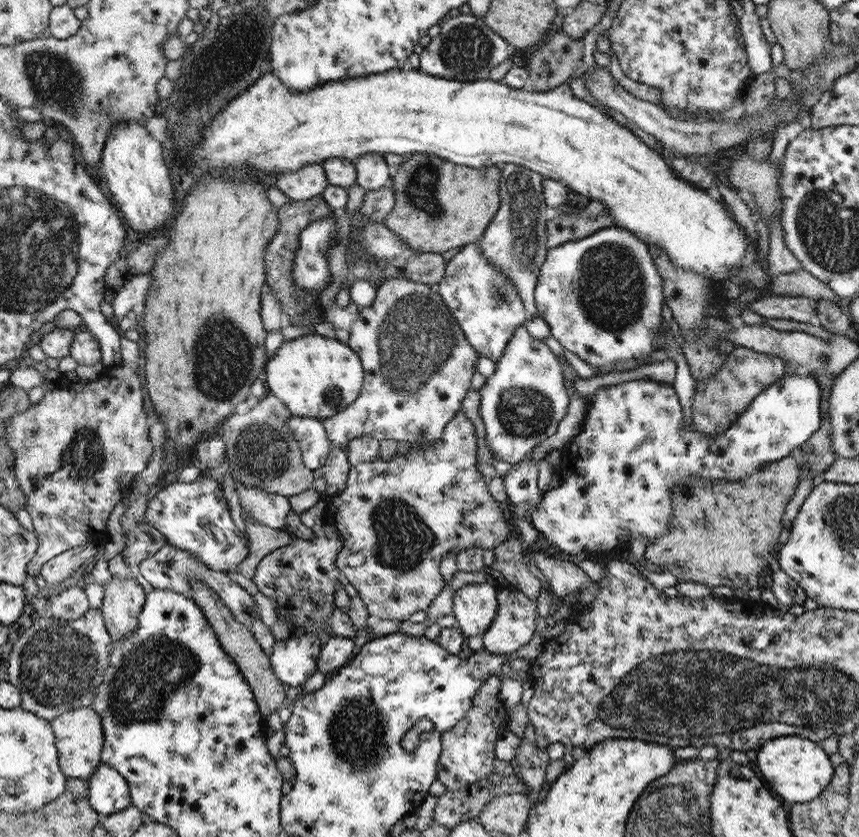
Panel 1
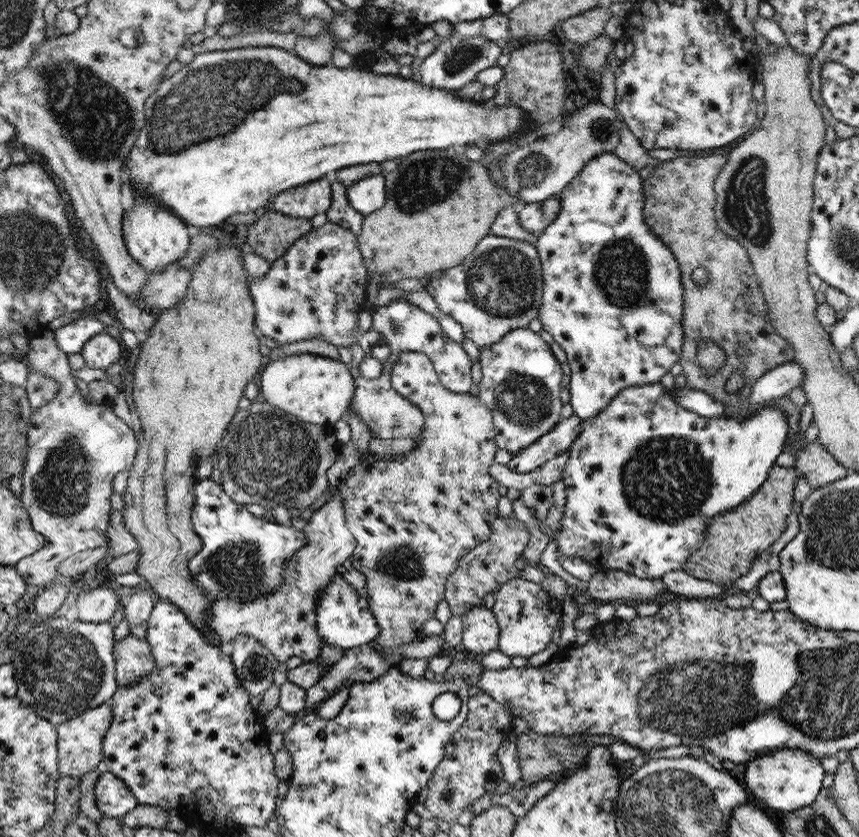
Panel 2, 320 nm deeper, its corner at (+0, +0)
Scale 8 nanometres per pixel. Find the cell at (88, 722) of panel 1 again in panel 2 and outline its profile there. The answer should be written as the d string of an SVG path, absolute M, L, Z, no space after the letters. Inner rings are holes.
M109 702L61 724L58 730L59 753L61 756L60 770L62 774L71 777L83 777L104 764L105 740L114 723L114 704Z

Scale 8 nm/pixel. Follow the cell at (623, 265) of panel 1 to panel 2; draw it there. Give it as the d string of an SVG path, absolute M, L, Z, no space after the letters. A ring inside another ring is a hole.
M614 152L604 153L590 160L583 170L579 172L578 176L572 179L571 183L567 184L567 187L564 188L559 197L559 215L556 216L556 220L550 226L542 231L540 236L537 236L537 241L535 242L539 248L539 256L543 265L544 284L542 306L539 308L539 320L542 323L543 329L549 332L553 336L553 339L564 349L564 352L566 352L567 363L571 368L570 380L567 381L570 397L567 401L569 401L570 406L573 408L573 414L578 415L580 419L584 420L598 415L625 388L658 382L681 359L680 354L683 354L682 342L685 342L685 332L682 332L682 268L679 261L675 259L675 255L671 249L651 231L650 226L647 224L646 213L644 213L646 194L643 188L643 179L640 177L638 170L624 159L616 156ZM636 308L654 308L658 312L666 312L666 316L668 316L670 322L666 322L666 328L662 332L652 332L652 326L648 326L648 328L644 324L638 326L638 322L636 322L638 320L636 318ZM636 332L638 334L644 332L644 334L638 336ZM646 336L648 336L648 340L646 340ZM652 336L658 336L656 346L650 342Z

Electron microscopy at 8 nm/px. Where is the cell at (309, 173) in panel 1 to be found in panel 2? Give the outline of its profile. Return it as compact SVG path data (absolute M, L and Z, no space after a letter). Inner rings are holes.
M324 177L281 192L270 200L276 212L296 218L312 218L331 208L334 193L331 178Z

